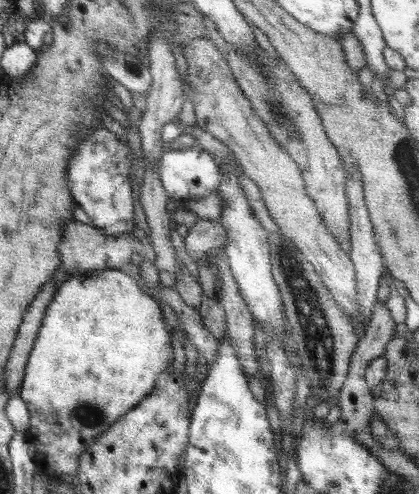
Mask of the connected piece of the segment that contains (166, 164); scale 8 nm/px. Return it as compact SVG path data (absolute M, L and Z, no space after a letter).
M195 146L161 153L157 159L157 172L169 198L177 203L201 200L209 193L218 192L223 177L219 162L209 152Z

